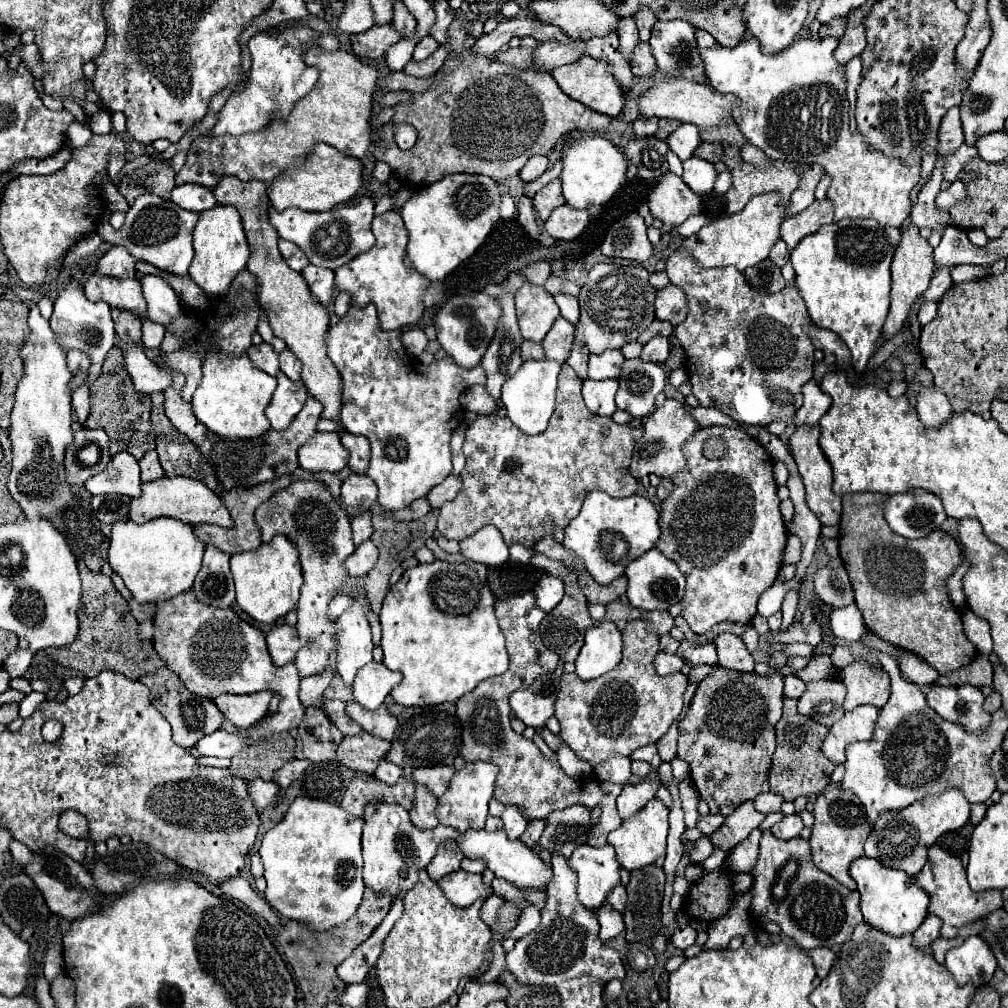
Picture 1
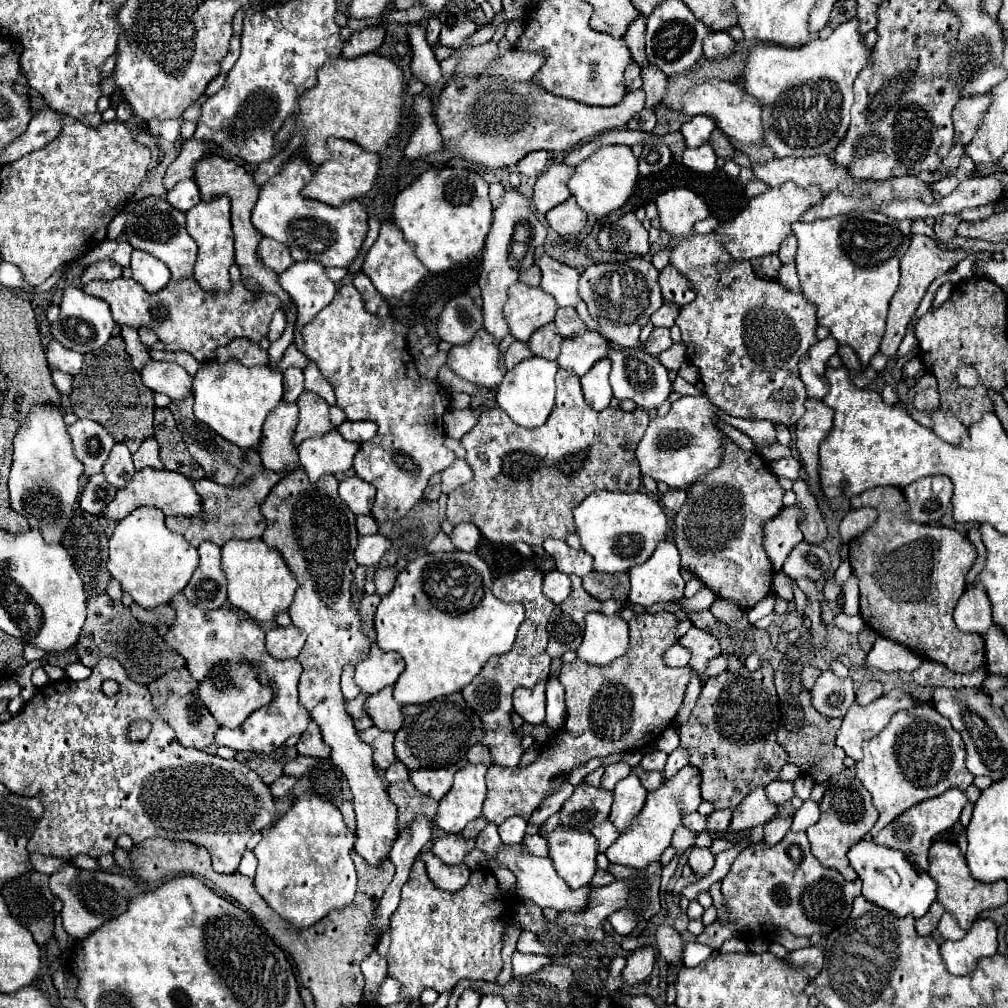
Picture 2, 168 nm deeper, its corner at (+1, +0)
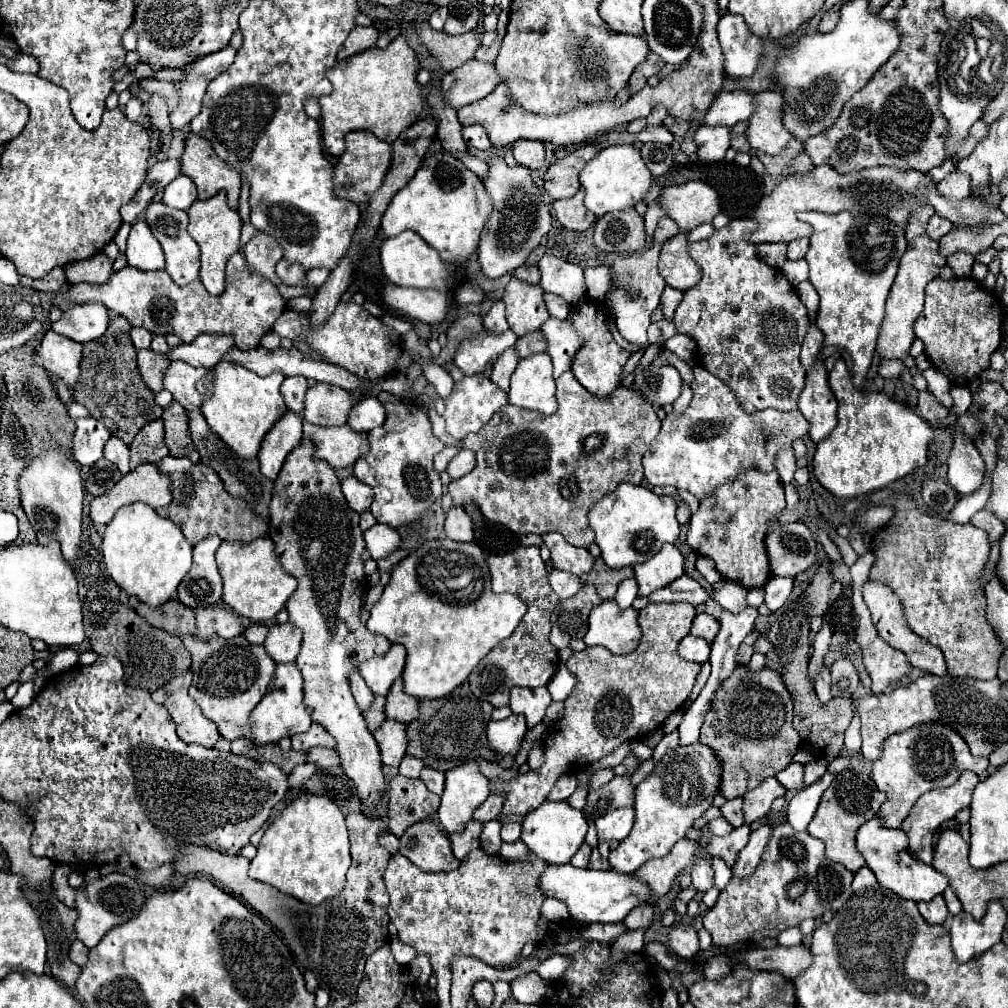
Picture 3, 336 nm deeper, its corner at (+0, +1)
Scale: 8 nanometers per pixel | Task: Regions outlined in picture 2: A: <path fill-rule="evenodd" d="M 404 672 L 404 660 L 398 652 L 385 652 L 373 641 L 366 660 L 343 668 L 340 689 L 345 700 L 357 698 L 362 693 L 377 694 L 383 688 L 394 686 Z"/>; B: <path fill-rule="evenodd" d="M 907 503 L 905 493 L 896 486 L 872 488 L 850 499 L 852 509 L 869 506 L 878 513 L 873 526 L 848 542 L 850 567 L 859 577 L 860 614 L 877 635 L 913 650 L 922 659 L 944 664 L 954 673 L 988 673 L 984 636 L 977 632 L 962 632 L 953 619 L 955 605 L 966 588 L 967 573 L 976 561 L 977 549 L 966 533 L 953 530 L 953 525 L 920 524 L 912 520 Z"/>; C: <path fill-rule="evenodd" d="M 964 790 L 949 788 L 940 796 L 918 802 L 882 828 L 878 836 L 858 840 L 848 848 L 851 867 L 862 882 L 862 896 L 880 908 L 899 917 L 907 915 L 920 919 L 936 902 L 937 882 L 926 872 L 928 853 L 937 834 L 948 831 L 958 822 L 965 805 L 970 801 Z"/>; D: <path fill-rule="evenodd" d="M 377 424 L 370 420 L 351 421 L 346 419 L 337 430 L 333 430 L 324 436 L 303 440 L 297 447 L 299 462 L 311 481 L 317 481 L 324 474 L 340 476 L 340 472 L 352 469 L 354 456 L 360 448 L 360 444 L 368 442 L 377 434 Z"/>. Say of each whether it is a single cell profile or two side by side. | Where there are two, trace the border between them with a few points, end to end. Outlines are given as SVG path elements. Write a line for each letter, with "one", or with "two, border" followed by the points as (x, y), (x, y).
A: two, border (354, 665), (353, 679), (362, 692)
B: one
C: two, border (871, 838), (879, 844), (898, 849), (918, 868), (925, 870)
D: two, border (336, 430), (346, 439), (354, 441), (359, 445)

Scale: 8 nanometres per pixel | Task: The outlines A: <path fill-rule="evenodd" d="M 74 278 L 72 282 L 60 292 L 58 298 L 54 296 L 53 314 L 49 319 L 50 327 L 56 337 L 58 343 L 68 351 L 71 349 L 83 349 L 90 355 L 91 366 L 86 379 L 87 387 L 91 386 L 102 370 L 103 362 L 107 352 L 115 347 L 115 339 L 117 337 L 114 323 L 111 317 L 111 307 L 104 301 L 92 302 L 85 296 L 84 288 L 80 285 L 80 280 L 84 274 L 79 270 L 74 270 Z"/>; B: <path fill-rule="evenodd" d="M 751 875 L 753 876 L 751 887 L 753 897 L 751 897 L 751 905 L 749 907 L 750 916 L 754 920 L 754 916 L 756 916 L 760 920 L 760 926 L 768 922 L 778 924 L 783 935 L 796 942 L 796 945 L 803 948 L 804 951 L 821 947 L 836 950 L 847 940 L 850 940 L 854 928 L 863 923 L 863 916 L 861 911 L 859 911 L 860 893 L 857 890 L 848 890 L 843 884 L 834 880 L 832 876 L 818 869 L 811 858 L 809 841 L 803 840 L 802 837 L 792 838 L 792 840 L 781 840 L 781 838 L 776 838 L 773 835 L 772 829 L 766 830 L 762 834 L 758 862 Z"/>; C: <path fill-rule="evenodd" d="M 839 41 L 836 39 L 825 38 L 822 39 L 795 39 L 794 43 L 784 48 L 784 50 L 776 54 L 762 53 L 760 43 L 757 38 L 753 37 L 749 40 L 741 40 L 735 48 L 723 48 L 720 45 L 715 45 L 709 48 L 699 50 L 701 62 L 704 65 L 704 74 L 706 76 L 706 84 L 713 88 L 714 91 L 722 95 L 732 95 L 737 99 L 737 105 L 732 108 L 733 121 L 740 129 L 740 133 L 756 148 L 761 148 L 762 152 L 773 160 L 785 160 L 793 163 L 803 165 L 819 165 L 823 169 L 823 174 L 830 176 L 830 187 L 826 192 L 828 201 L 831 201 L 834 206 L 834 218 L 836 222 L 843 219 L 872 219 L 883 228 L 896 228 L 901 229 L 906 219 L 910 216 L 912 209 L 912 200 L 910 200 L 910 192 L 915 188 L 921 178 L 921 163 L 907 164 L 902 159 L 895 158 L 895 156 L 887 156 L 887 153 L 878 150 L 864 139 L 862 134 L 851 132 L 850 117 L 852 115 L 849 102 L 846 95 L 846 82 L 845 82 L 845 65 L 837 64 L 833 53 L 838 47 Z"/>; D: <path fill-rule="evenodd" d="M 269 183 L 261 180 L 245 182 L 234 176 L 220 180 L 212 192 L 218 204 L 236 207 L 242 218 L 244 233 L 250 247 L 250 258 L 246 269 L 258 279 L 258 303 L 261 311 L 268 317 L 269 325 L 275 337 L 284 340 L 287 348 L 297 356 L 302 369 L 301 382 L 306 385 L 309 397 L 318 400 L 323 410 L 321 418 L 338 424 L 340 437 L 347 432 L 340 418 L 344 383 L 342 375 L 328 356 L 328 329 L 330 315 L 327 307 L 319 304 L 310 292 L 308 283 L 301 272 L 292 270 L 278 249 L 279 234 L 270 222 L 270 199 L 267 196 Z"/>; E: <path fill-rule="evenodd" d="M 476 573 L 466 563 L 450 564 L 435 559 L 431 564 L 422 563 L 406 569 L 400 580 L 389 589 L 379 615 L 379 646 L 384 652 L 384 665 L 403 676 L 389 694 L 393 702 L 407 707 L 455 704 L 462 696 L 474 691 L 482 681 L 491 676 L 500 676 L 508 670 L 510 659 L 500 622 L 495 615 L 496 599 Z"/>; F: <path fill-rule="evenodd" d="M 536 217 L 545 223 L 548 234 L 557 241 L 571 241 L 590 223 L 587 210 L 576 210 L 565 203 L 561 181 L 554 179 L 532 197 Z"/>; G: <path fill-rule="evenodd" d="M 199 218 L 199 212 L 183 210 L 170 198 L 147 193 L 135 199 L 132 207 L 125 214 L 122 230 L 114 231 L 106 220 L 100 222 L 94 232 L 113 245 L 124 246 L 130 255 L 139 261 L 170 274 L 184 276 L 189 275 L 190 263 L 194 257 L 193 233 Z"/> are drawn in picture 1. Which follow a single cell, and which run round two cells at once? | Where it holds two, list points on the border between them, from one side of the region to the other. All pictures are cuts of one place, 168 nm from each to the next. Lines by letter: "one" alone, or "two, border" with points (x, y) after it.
A: one
B: one
C: one
D: one
E: one
F: two, border (565, 203), (557, 207), (547, 217), (545, 223)
G: one

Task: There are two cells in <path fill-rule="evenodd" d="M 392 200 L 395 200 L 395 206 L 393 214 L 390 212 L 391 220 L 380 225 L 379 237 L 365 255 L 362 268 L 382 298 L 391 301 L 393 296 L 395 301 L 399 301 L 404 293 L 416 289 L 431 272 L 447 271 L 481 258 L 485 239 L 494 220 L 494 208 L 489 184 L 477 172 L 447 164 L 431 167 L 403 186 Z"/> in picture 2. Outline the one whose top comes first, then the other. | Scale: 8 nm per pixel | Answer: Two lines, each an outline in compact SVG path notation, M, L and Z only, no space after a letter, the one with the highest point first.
M447 164L431 167L407 186L403 186L392 200L395 200L395 206L393 214L390 212L391 221L403 232L405 240L414 245L417 259L421 259L429 271L447 271L481 258L485 239L494 220L494 208L490 199L489 184L477 172Z
M385 221L381 225L379 237L369 248L363 262L362 272L369 276L371 282L382 298L391 301L391 296L399 301L404 293L413 291L423 279L431 273L421 259L417 259L414 245L405 240L403 232L393 224Z

